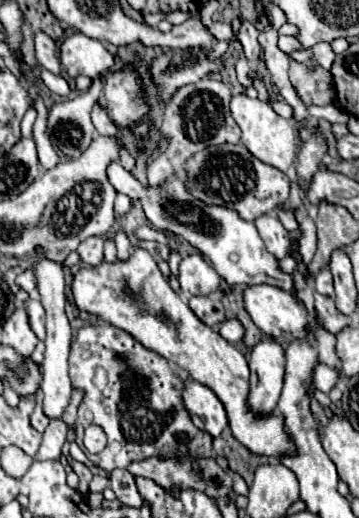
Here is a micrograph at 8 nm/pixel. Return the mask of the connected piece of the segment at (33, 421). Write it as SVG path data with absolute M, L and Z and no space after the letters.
M38 401L38 405L34 407L34 413L30 415L30 425L32 425L36 431L42 433L48 423L50 423L50 421L48 421L48 417L42 413L42 405L40 405L40 401Z

